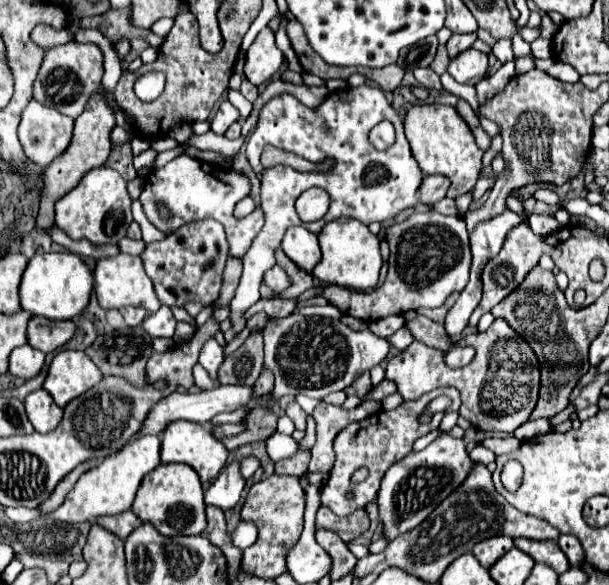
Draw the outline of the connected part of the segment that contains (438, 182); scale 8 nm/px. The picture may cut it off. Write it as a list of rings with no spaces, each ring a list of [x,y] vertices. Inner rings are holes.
[[[425,176],[423,184],[419,188],[419,202],[423,204],[435,204],[445,198],[449,190],[449,178],[447,176]]]

